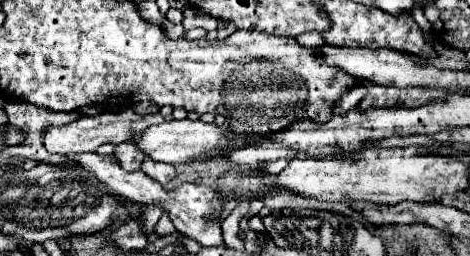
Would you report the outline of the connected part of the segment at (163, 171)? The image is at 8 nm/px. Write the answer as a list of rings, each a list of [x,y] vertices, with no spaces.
[[[147,158],[141,166],[141,170],[151,176],[153,180],[157,180],[159,184],[167,184],[169,180],[175,178],[175,166],[171,164],[163,164],[163,162],[153,162],[151,158]]]

